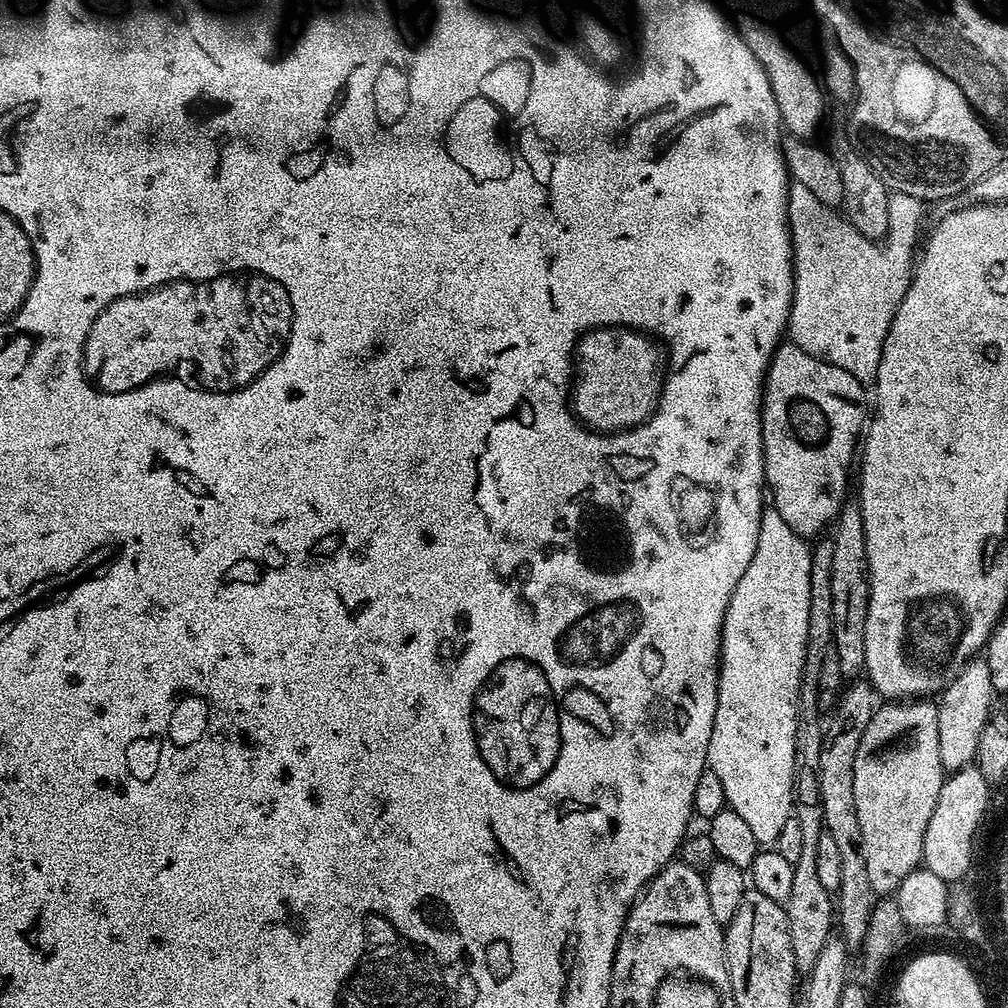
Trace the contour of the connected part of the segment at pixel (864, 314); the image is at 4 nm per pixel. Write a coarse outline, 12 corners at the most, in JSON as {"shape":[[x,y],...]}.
{"shape":[[789,183],[806,354],[868,386],[914,271],[925,201],[889,195],[866,238]]}

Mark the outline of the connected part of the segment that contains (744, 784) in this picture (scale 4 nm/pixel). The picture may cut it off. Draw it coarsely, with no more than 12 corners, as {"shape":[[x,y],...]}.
{"shape":[[766,510],[726,606],[707,767],[793,819],[810,544]]}

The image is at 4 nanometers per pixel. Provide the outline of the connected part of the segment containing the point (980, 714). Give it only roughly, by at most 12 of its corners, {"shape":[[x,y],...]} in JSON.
{"shape":[[973,658],[938,704],[945,770],[975,761],[994,703],[987,659]]}

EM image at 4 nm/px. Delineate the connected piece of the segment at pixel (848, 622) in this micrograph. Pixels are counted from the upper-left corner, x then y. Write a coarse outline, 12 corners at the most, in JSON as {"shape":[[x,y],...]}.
{"shape":[[860,505],[830,536],[832,648],[845,681],[864,672],[868,559]]}

